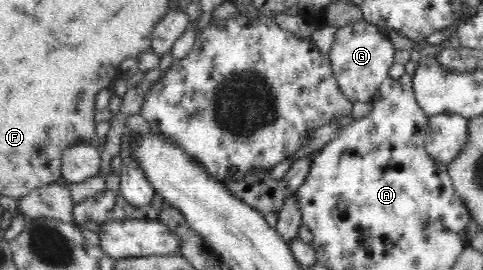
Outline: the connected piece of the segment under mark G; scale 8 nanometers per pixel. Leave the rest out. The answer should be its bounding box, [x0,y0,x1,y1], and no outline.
[327,19,396,103]

